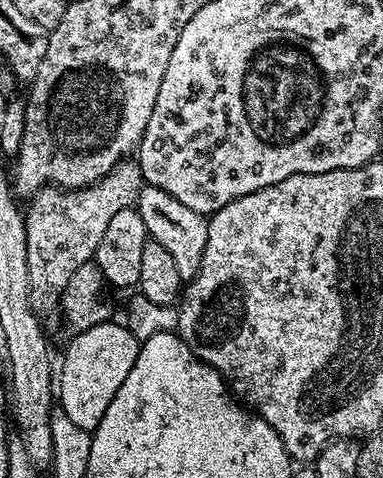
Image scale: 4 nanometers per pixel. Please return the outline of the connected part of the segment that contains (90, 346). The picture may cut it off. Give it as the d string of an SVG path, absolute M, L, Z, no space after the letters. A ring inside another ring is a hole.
M106 321L89 328L86 331L78 331L72 337L73 340L65 347L65 360L59 363L59 411L60 414L71 417L79 429L92 432L103 421L103 413L107 413L107 405L111 405L111 397L123 385L127 373L131 373L131 365L135 365L135 357L139 353L141 343L124 322Z

